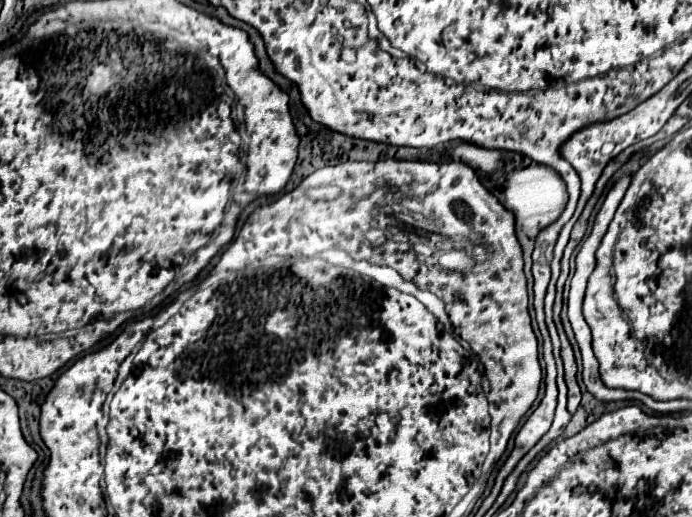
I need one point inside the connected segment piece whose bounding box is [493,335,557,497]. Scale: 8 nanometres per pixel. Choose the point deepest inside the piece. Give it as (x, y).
(539, 421)

